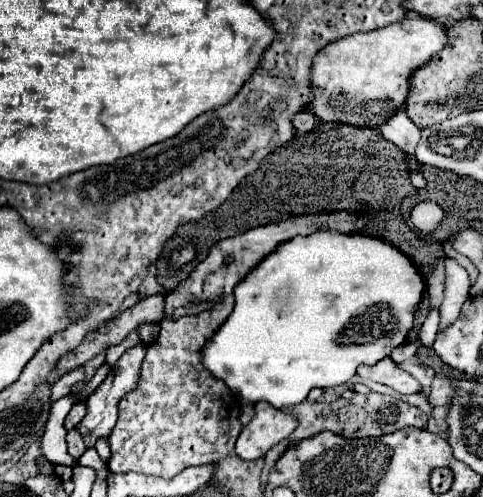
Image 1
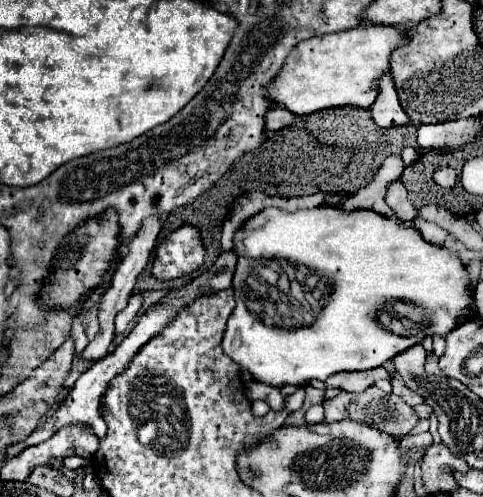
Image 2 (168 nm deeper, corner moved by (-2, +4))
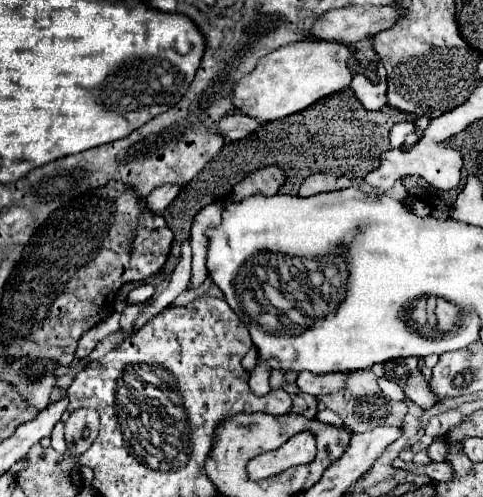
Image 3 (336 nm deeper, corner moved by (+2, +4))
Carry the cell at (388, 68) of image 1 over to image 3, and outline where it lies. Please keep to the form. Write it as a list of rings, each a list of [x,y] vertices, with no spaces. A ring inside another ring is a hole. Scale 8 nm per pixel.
[[[305,39],[289,43],[269,55],[265,55],[257,69],[243,77],[233,89],[233,103],[245,115],[257,117],[259,121],[275,121],[297,111],[311,107],[313,103],[345,91],[351,85],[351,71],[347,61],[353,55],[353,47],[337,41]]]

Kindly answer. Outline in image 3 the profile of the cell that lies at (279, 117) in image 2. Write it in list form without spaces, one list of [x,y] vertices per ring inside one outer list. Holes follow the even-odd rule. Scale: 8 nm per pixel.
[[[235,111],[233,115],[221,119],[217,131],[225,135],[225,139],[229,141],[237,141],[237,139],[245,139],[247,135],[259,131],[259,127],[263,127],[259,119],[251,119],[247,115],[241,115],[241,111]]]

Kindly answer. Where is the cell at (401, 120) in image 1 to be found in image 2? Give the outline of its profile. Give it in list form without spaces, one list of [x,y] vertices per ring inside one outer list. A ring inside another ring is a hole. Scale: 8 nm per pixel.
[[[391,73],[383,75],[377,83],[379,87],[379,93],[377,93],[377,99],[373,101],[373,105],[369,107],[375,123],[379,127],[395,127],[395,125],[407,125],[409,119],[407,119],[407,113],[403,111],[399,99],[397,99],[397,91],[393,87],[393,79],[391,79]]]

